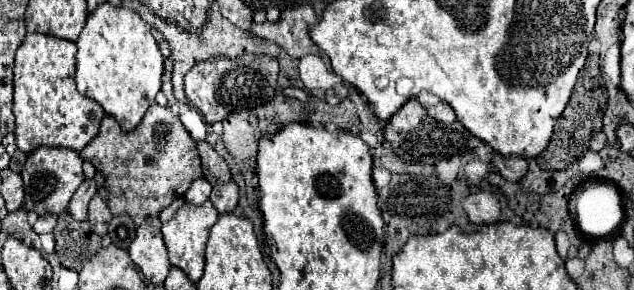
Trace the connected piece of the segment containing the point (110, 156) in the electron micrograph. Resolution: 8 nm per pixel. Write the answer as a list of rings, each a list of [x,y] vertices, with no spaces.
[[[159,103],[149,107],[143,121],[133,131],[123,131],[111,115],[105,115],[97,137],[81,149],[79,157],[91,161],[95,169],[103,173],[111,213],[129,215],[135,225],[147,217],[157,217],[173,199],[183,197],[197,177],[203,177],[195,141],[179,121],[179,115]]]

